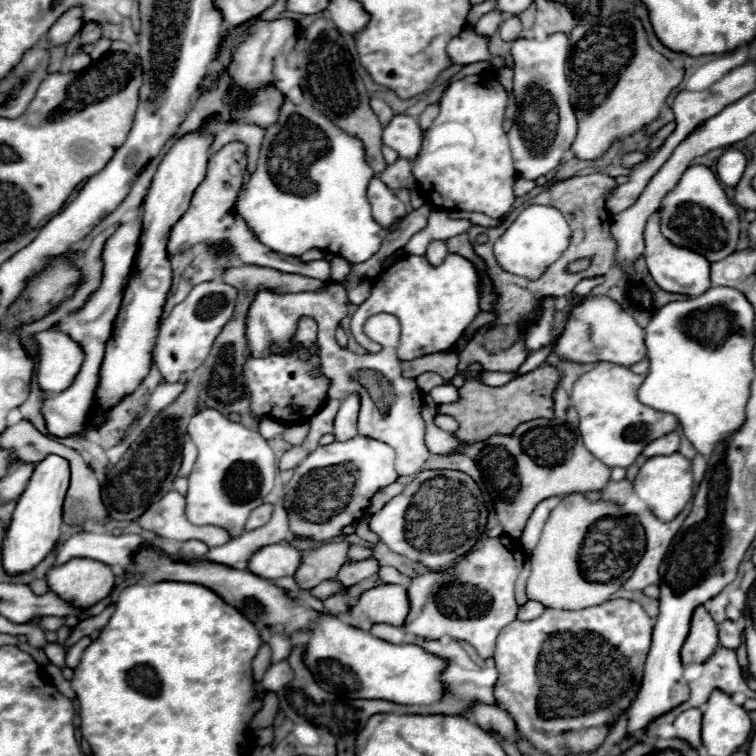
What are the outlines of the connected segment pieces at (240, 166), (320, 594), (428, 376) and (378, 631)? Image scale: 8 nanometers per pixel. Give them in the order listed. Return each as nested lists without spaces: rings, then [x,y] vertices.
[[[232,141],[232,143],[224,145],[220,151],[216,151],[210,157],[206,177],[194,191],[190,209],[172,227],[172,233],[168,239],[168,253],[170,255],[182,253],[202,241],[206,241],[210,245],[226,243],[230,247],[228,253],[238,257],[242,263],[254,263],[254,265],[262,265],[262,267],[272,267],[272,269],[278,269],[284,273],[300,273],[300,275],[316,277],[316,279],[328,279],[330,277],[328,261],[322,259],[322,261],[304,263],[298,257],[288,257],[288,255],[276,253],[276,251],[260,245],[260,241],[256,241],[256,237],[248,231],[248,225],[244,223],[244,219],[232,209],[232,205],[236,203],[236,193],[240,191],[242,181],[244,181],[244,169],[246,169],[246,145],[240,141]]]
[[[326,579],[326,581],[318,583],[316,587],[312,587],[312,589],[310,589],[310,593],[312,593],[316,599],[324,601],[324,599],[328,599],[328,597],[332,597],[332,595],[340,593],[342,589],[344,589],[344,585],[342,585],[340,581],[336,581],[336,579]]]
[[[422,373],[418,379],[418,387],[420,387],[420,391],[430,391],[432,387],[436,387],[436,385],[442,385],[444,383],[444,379],[438,375],[438,373]]]
[[[384,623],[372,625],[370,635],[378,637],[378,639],[384,639],[388,643],[402,643],[404,641],[404,629],[394,627],[394,625],[384,625]]]

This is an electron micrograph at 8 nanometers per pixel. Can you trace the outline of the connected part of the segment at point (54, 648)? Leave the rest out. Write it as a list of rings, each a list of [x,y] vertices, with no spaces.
[[[50,643],[50,645],[46,645],[46,647],[44,647],[44,651],[46,651],[48,659],[50,659],[56,667],[60,667],[60,669],[64,669],[64,667],[66,667],[66,665],[64,665],[64,655],[66,655],[66,651],[64,651],[64,647],[62,647],[62,645]]]

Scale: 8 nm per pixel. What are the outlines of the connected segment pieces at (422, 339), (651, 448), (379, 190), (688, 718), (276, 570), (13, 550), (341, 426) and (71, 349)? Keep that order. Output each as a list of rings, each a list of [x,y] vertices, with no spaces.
[[[448,253],[438,267],[430,265],[426,257],[406,255],[398,259],[384,271],[384,275],[380,275],[380,279],[374,281],[370,297],[352,315],[352,335],[368,353],[378,353],[382,347],[376,341],[368,339],[362,327],[370,315],[382,311],[392,313],[400,319],[402,333],[398,343],[398,359],[408,361],[428,353],[448,351],[480,313],[478,269],[458,253]]]
[[[674,431],[674,433],[668,433],[668,435],[652,441],[650,445],[646,445],[646,449],[642,451],[642,455],[650,459],[650,457],[656,457],[656,455],[672,455],[678,449],[680,449],[680,437]]]
[[[372,177],[368,185],[368,201],[372,205],[374,219],[386,229],[406,215],[404,203],[378,177]]]
[[[688,709],[676,717],[674,727],[676,727],[676,737],[688,741],[694,749],[702,745],[700,739],[700,725],[702,725],[702,711],[700,709]]]
[[[276,543],[258,549],[248,561],[248,571],[262,579],[274,581],[284,575],[294,575],[298,565],[300,565],[300,551],[288,543]]]
[[[48,455],[40,461],[30,477],[28,489],[20,495],[6,539],[2,547],[2,565],[10,575],[32,571],[58,543],[62,525],[62,505],[68,491],[70,469],[68,461],[60,455]]]
[[[350,393],[348,397],[344,397],[340,411],[336,415],[336,421],[334,421],[336,441],[348,441],[358,435],[358,431],[356,431],[358,411],[360,411],[360,397],[356,397],[356,393]]]
[[[48,329],[36,333],[38,341],[38,385],[46,393],[60,393],[68,389],[78,375],[84,351],[82,347],[62,331]]]

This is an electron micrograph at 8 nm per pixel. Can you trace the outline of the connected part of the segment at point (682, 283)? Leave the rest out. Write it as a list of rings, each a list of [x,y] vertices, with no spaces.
[[[658,211],[648,219],[644,239],[646,239],[646,251],[644,251],[646,265],[648,265],[654,281],[664,291],[696,297],[696,295],[702,295],[704,291],[708,291],[712,287],[712,283],[710,283],[710,261],[700,253],[692,253],[692,249],[680,249],[678,245],[672,245],[660,233],[660,213]]]

